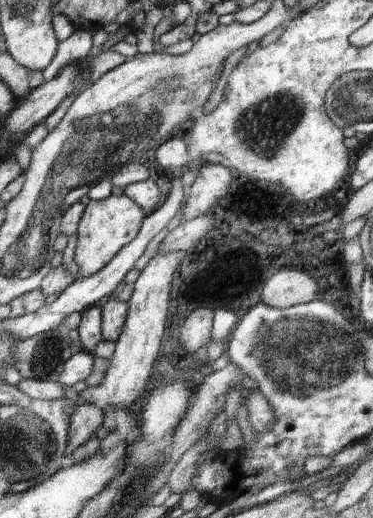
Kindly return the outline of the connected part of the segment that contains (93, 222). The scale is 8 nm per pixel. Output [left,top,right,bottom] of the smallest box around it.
[74,194,148,279]

